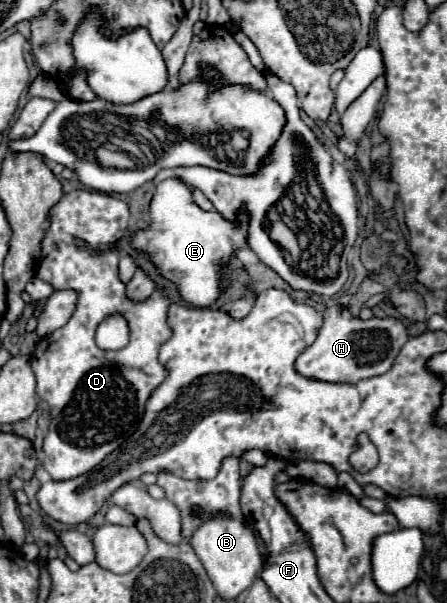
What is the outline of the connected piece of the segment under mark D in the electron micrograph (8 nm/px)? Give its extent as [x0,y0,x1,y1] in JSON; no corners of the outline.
[31,190,171,482]

